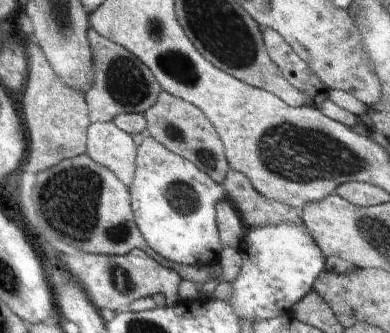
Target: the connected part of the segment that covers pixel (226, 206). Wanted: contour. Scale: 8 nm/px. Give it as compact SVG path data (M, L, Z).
M228 199L221 200L216 205L216 222L223 249L225 247L238 249L245 237L247 228L245 228L238 211Z

